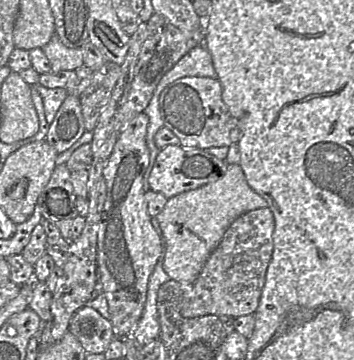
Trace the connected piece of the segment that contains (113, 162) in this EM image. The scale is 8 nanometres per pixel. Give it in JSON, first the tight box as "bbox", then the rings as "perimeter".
{"bbox":[97,112,161,335],"perimeter":[[[141,112],[121,131],[103,170],[106,184],[97,231],[97,289],[108,302],[110,321],[116,335],[130,335],[144,309],[148,283],[159,259],[161,238],[148,213],[143,177],[149,165],[146,136],[149,118]]]}

